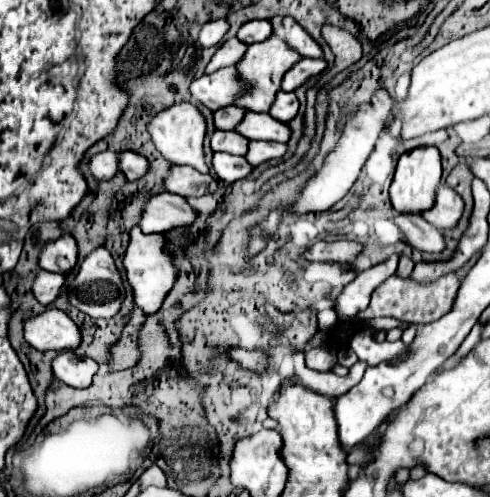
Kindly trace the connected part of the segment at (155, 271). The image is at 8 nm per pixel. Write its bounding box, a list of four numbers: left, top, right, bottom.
[124,227,178,315]

